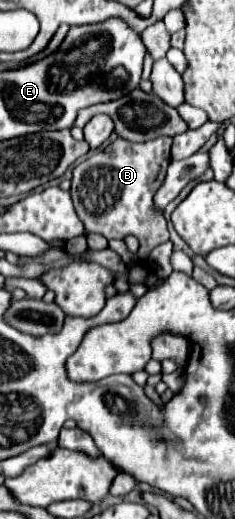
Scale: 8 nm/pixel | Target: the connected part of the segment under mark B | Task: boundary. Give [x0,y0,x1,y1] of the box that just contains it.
[71,137,171,259]

